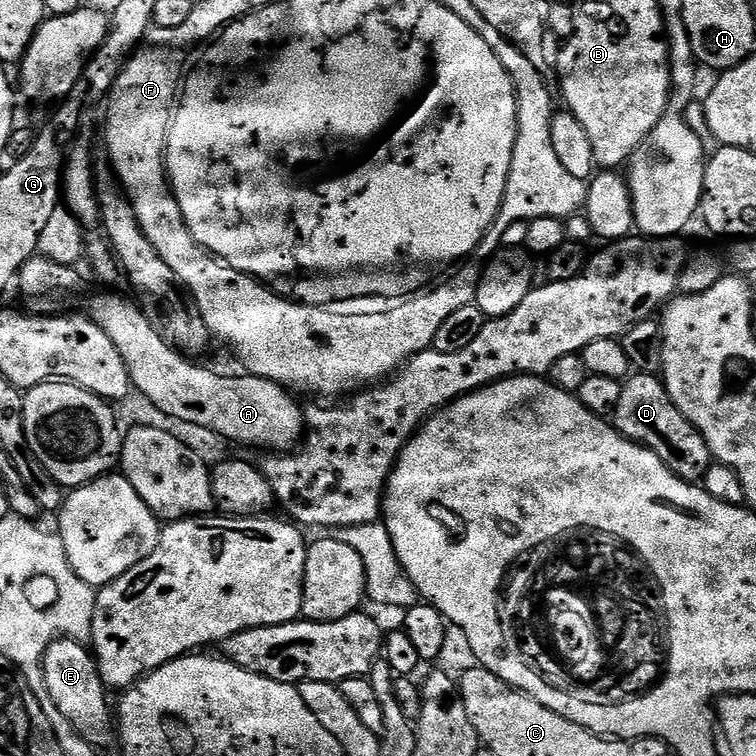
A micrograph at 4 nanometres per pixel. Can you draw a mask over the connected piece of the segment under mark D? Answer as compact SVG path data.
M632 374L623 381L622 398L618 398L618 406L614 413L614 427L636 444L643 444L674 474L684 480L703 481L706 470L714 462L712 452L706 446L706 438L693 424L674 406L670 394L664 388L664 381L656 374Z

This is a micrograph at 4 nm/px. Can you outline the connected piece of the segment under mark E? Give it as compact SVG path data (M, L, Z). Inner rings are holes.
M55 640L44 655L44 677L46 690L50 690L50 698L54 698L54 706L74 726L76 733L91 744L93 748L103 749L103 744L113 743L114 712L108 709L109 689L100 676L100 667L96 665L96 657L81 641Z

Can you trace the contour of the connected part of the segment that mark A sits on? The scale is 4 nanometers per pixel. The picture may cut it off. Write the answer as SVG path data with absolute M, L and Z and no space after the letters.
M100 292L92 300L90 319L118 346L135 391L140 391L162 415L205 428L244 448L269 448L272 454L287 454L301 443L306 414L289 389L261 376L223 376L212 368L203 368L196 364L200 362L170 347L148 313L132 300L116 292Z

